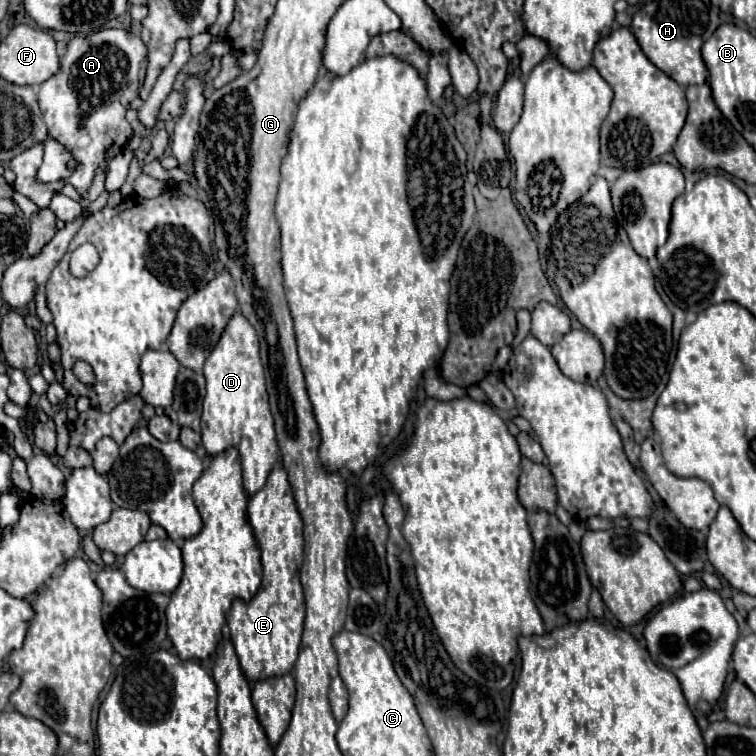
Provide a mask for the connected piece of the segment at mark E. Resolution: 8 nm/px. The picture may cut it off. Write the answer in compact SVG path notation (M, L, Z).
M281 466L269 474L265 488L249 498L247 510L257 546L263 552L263 582L251 602L233 602L231 612L227 614L227 624L241 670L249 682L255 682L285 672L289 674L293 670L305 618L305 600L299 584L299 568L303 562L303 522L287 474Z

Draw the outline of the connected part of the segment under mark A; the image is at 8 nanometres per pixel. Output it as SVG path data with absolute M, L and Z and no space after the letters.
M111 28L111 30L101 30L87 38L75 36L67 46L67 54L61 58L59 72L39 86L39 92L37 92L39 108L43 112L43 122L47 124L49 136L69 146L75 158L81 162L79 170L75 170L67 182L73 184L83 198L87 198L89 194L89 188L95 178L95 170L99 168L105 170L109 160L123 152L123 148L127 146L133 134L129 122L125 120L125 112L129 102L133 102L139 96L139 66L145 58L147 58L145 42L127 30Z

